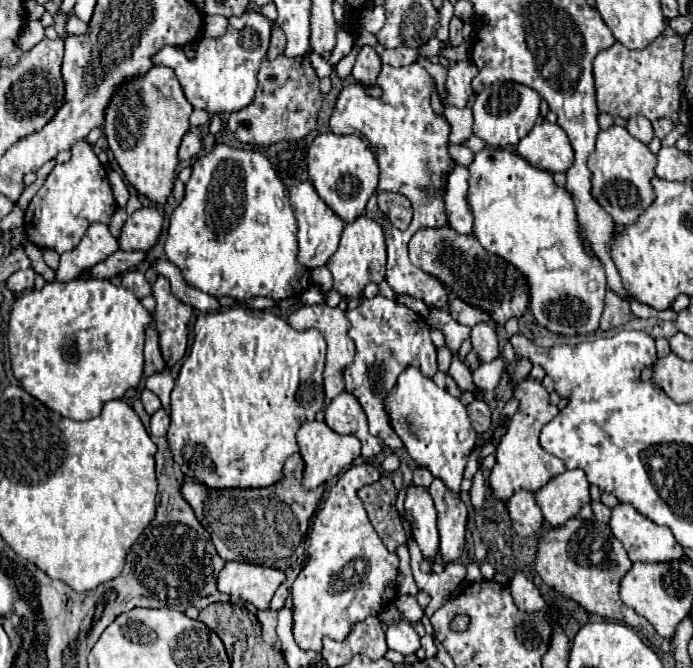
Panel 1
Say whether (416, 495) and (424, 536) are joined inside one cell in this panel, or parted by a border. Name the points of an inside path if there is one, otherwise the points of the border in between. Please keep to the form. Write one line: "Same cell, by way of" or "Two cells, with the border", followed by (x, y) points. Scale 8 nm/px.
Same cell, by way of (417, 516)

